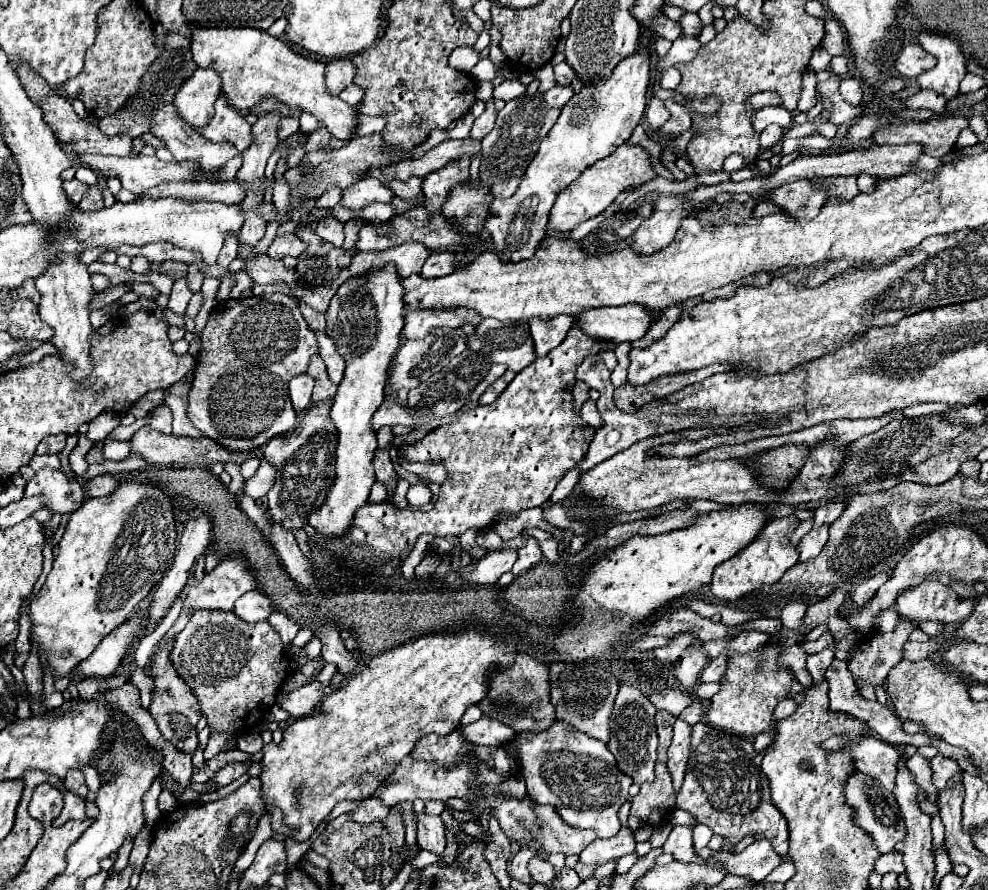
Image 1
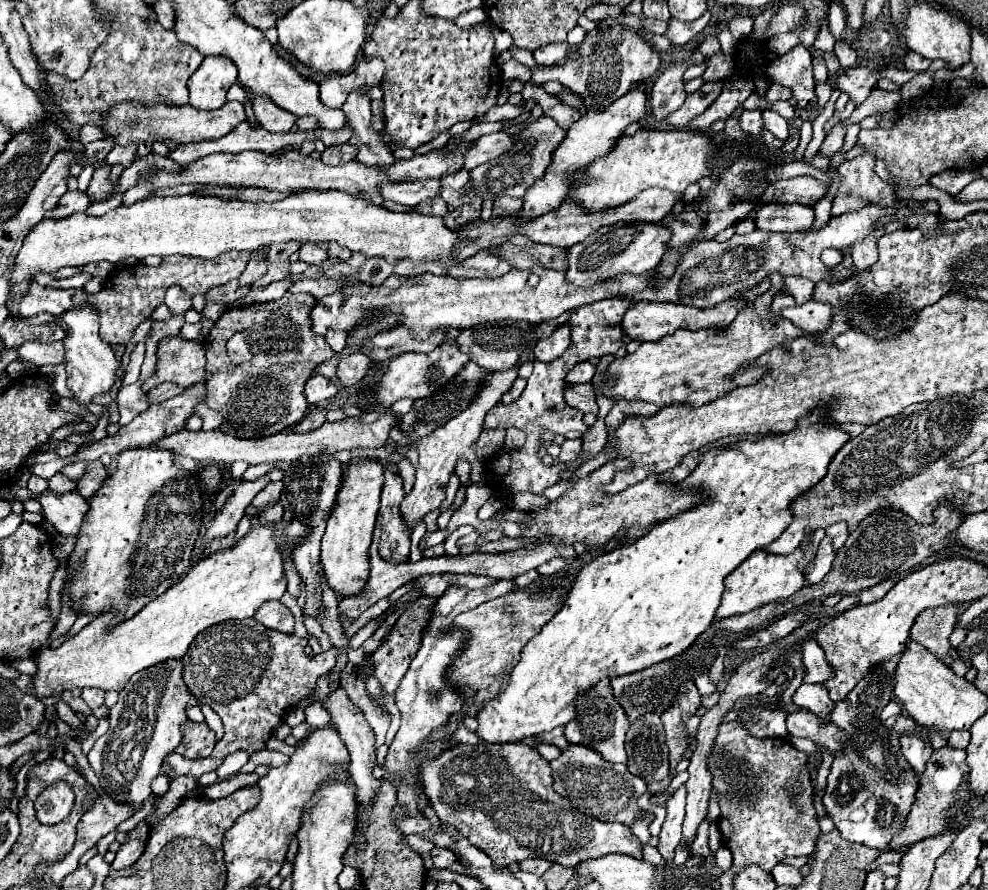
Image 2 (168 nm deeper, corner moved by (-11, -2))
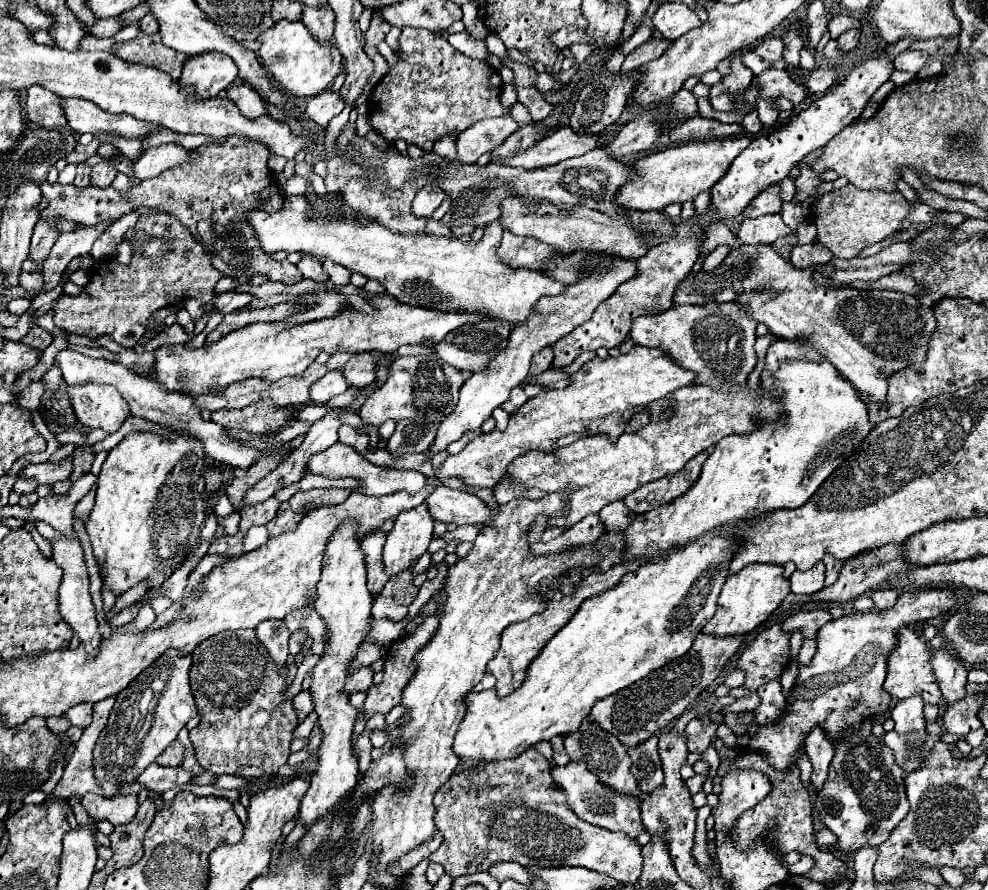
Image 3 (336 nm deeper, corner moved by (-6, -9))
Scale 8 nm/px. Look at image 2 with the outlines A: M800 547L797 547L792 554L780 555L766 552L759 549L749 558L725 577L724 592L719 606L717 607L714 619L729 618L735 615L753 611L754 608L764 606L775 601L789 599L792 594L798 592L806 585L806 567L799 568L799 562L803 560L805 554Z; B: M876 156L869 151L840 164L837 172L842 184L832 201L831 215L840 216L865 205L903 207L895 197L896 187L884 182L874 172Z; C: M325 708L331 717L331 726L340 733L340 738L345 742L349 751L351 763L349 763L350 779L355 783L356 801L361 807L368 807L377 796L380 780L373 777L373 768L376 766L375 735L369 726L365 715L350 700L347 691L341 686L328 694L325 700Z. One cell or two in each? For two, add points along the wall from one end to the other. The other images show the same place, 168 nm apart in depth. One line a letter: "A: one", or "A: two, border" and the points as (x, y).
A: one
B: one
C: one

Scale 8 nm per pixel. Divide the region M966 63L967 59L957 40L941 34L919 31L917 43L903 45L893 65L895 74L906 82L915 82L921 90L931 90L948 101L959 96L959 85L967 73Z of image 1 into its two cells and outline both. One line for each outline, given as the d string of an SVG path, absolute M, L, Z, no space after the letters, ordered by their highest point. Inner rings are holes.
M919 31L917 43L935 59L936 66L915 78L921 90L931 90L946 98L946 101L959 96L959 85L966 70L967 59L959 42L941 34Z
M910 43L903 45L893 65L895 66L895 74L911 83L926 70L934 68L936 61L930 54L924 52L918 43Z

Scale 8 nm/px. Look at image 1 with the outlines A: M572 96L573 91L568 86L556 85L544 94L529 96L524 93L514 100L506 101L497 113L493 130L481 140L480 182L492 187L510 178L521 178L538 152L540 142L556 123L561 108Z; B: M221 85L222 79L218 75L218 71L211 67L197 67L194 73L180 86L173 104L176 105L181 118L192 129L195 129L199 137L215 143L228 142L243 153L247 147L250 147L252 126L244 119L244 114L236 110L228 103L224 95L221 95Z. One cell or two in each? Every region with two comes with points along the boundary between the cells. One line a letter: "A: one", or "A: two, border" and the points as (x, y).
A: two, border (543, 94), (542, 100), (549, 107), (560, 109)
B: two, border (221, 95), (214, 103), (214, 113), (209, 121), (195, 129)

